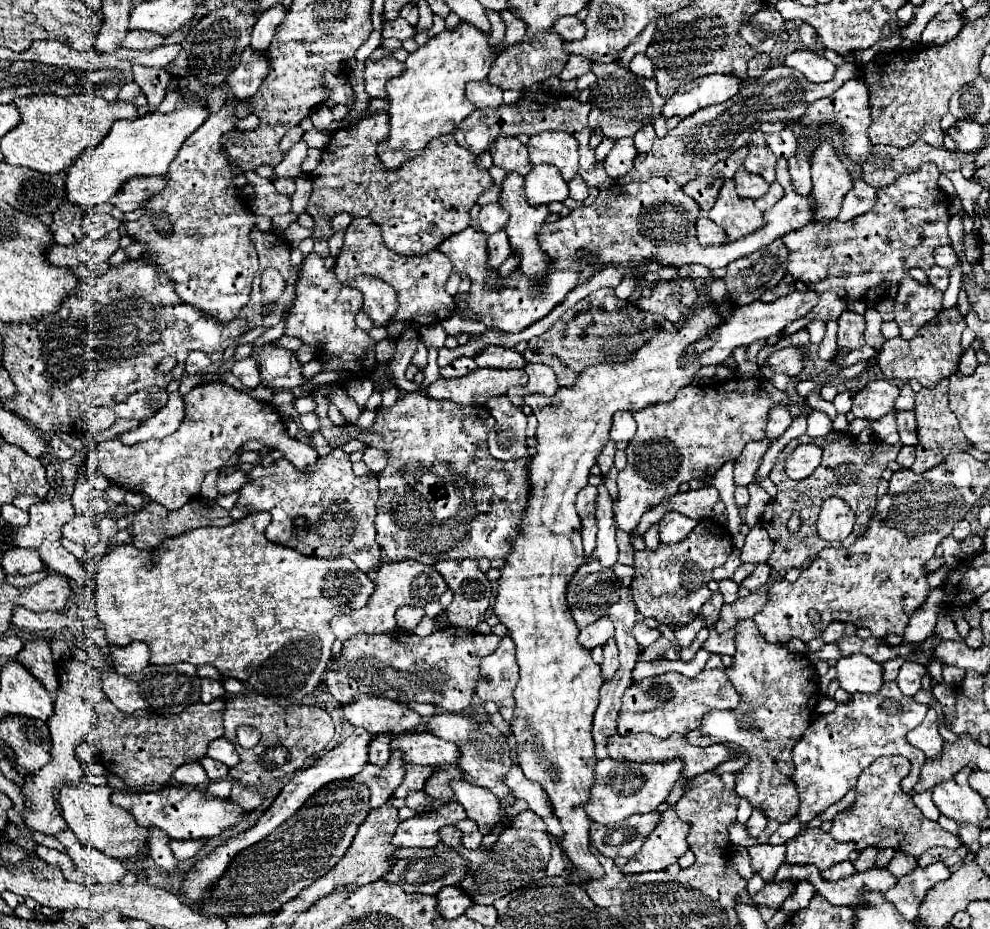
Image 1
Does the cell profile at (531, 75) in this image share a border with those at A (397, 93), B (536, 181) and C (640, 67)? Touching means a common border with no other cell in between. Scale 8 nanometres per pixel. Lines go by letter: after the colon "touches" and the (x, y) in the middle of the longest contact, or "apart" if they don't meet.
A: touches (493, 62)
B: apart
C: apart

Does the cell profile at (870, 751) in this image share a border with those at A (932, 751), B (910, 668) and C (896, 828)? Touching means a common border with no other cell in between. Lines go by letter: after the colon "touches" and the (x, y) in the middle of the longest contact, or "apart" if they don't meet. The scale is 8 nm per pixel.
A: touches (913, 728)
B: touches (900, 690)
C: touches (890, 755)

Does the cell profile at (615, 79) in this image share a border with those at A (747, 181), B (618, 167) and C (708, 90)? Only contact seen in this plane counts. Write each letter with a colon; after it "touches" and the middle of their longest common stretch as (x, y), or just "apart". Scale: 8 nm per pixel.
A: apart
B: touches (623, 137)
C: touches (663, 106)

